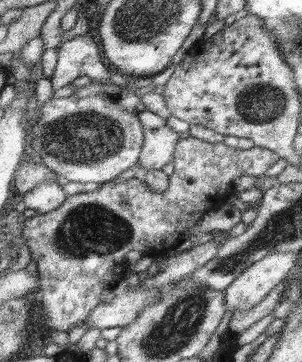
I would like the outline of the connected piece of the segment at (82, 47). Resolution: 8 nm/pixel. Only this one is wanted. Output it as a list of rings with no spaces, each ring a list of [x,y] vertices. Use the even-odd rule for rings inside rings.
[[[88,33],[75,36],[60,45],[57,54],[57,64],[49,77],[53,93],[82,75],[90,77],[93,82],[108,79],[110,69],[101,44]]]

